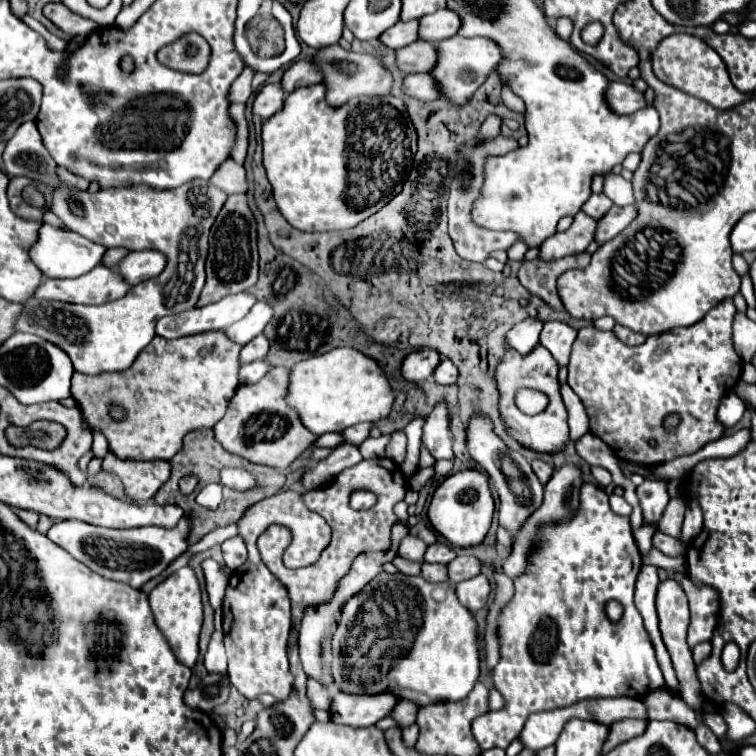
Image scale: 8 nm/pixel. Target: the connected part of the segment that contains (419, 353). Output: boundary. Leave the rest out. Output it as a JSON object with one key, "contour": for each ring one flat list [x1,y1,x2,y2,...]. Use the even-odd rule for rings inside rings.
{"contour":[[417,349,413,353,409,353,403,359,401,365,401,375,403,379,407,379,409,383,421,383,427,381,431,377,431,373,435,371,435,367,439,365,439,353,433,349]]}

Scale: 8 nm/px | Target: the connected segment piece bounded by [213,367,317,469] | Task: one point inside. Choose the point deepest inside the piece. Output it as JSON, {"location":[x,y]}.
{"location":[258,426]}

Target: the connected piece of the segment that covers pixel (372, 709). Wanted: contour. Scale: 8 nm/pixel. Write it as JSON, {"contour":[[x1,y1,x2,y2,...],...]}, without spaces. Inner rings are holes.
{"contour":[[337,693,331,697,329,713,333,717,333,723,337,725,369,727,369,725,375,725,379,719,387,717,395,707,395,703,397,703,397,697,393,697,391,693,361,695,361,697]]}

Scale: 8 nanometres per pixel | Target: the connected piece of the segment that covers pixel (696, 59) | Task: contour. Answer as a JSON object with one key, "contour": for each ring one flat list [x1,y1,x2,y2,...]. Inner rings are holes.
{"contour":[[685,33,669,35,659,43,659,47,653,53,653,73,667,85,673,85,675,89,681,89,697,99,703,99,717,109,733,109,753,97,749,93,737,91,731,85,725,63,709,45,705,45,699,37]]}

